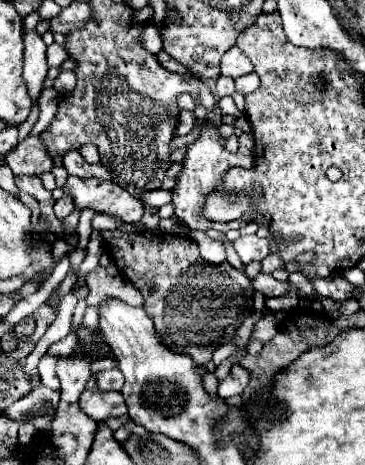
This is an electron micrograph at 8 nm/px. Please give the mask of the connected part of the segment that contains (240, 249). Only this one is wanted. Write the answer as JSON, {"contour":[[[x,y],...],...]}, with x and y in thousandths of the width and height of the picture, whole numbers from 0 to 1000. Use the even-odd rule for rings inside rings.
{"contour":[[[660,508],[638,520],[655,555],[666,568],[682,568],[693,559],[721,559],[737,546],[737,516],[710,508]]]}

